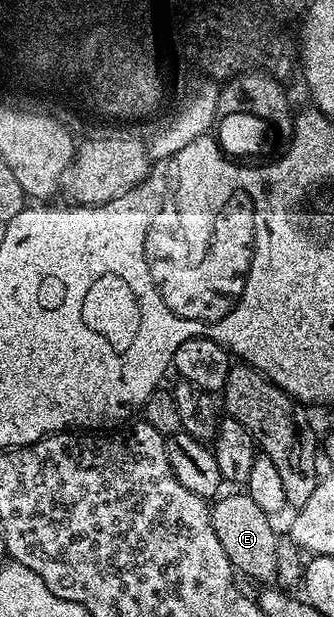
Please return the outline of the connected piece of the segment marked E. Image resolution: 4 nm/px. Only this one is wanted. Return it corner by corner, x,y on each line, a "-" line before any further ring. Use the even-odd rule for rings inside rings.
248,494
242,496
226,496
213,501
210,517
212,530
216,530
216,538
220,538
220,546
224,546
224,554
228,554
230,565
235,573
251,576
259,580
259,585
266,586
275,579
277,570
277,543
274,528
269,524
268,513
260,510
256,502

